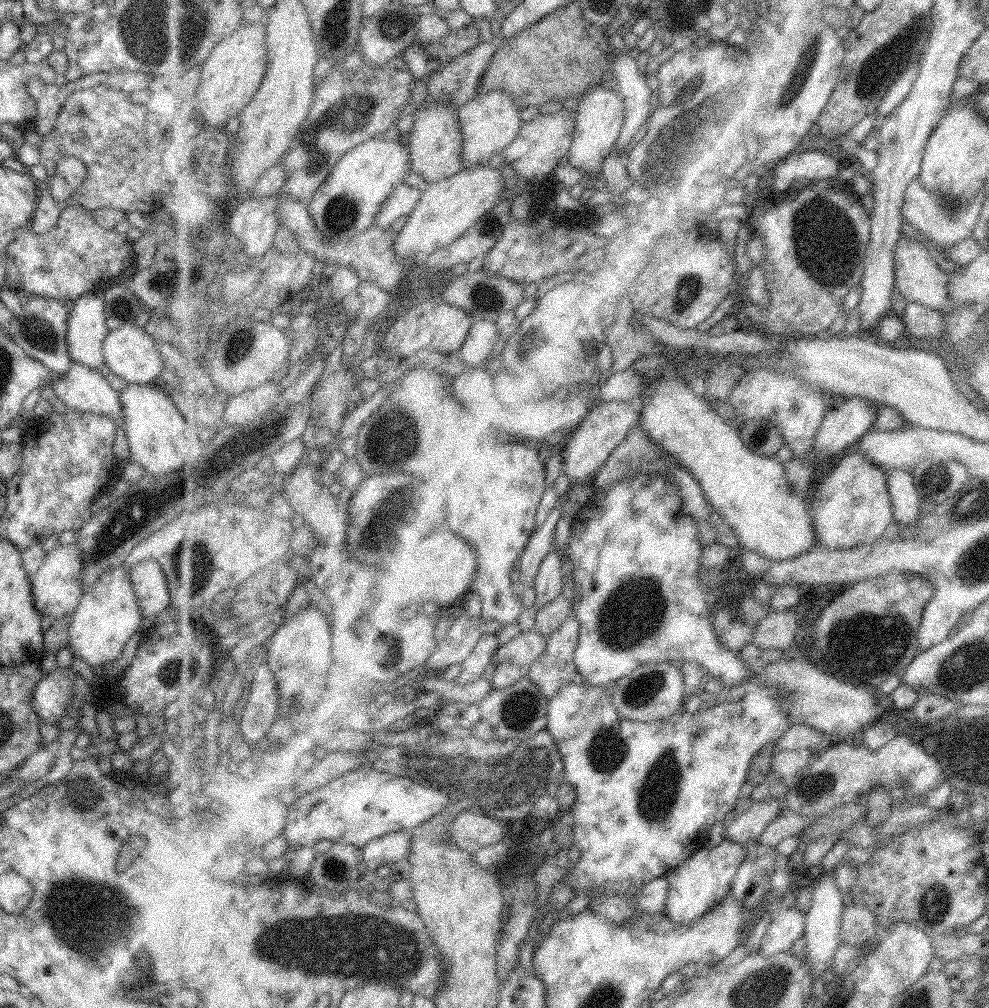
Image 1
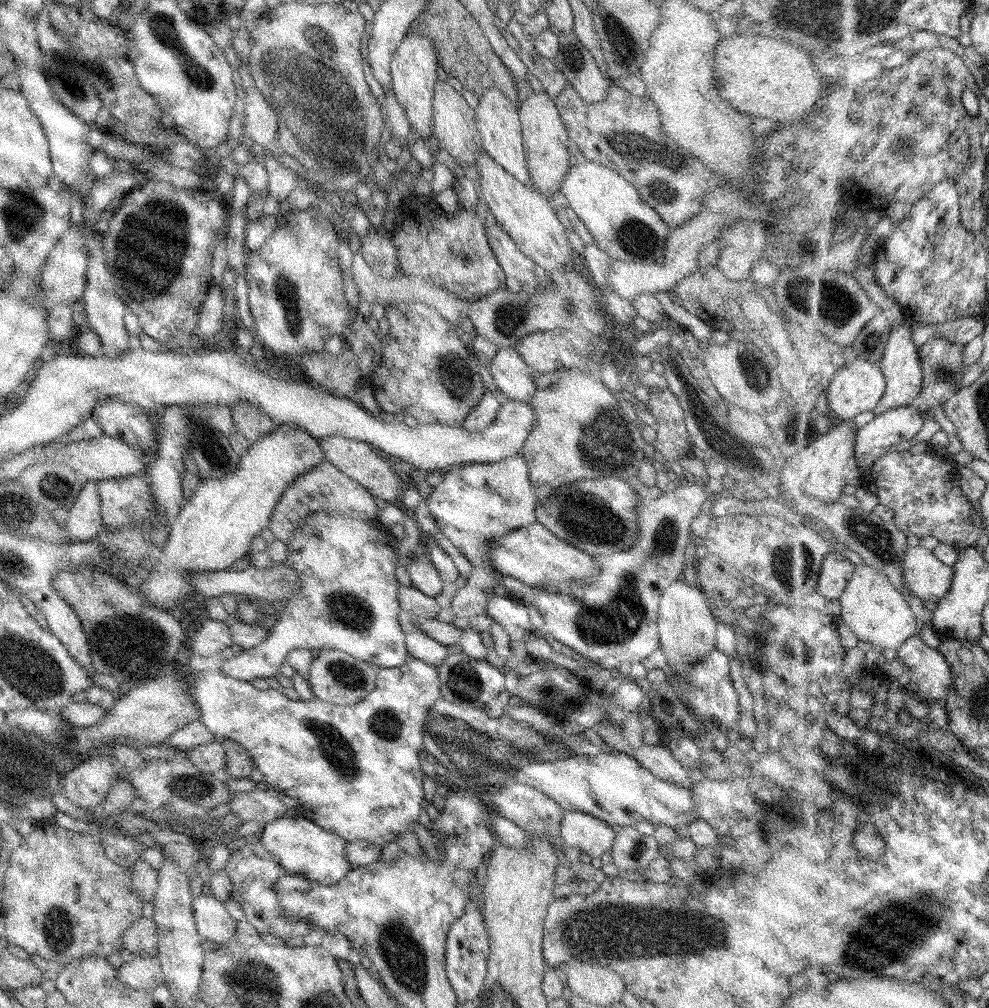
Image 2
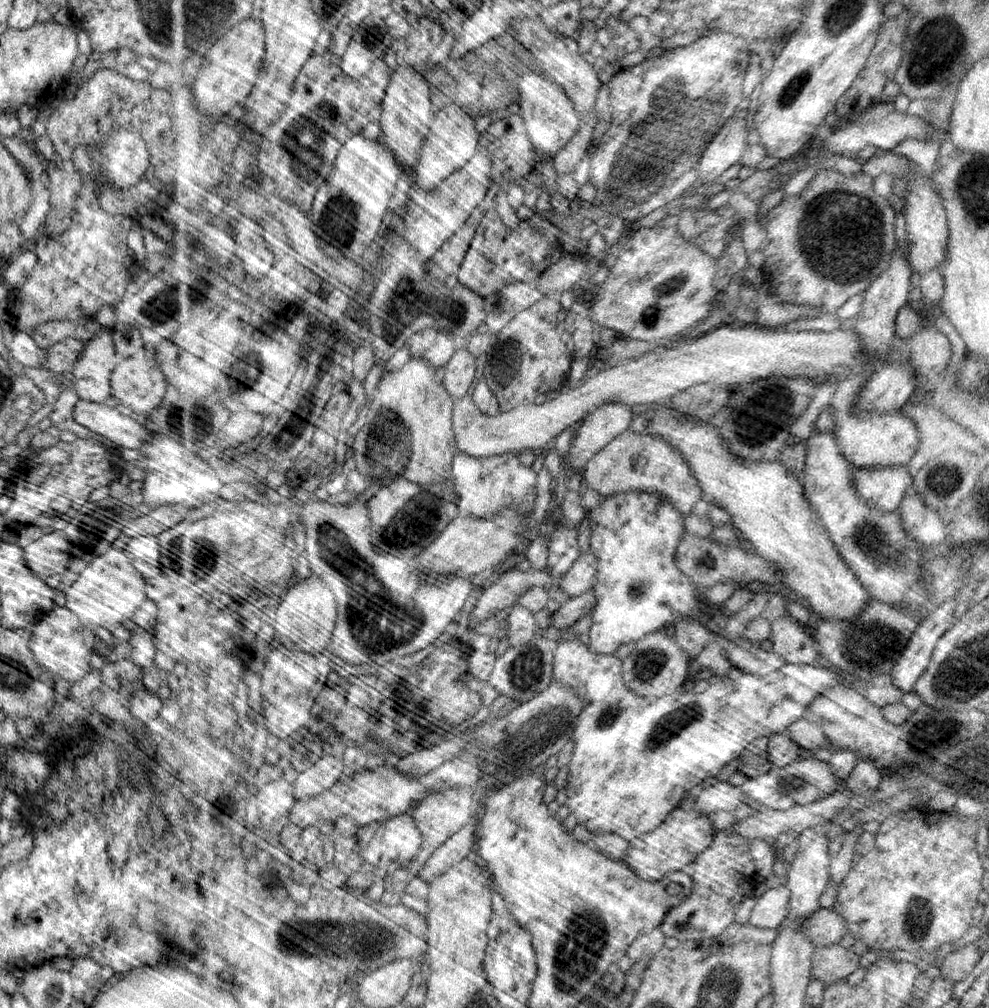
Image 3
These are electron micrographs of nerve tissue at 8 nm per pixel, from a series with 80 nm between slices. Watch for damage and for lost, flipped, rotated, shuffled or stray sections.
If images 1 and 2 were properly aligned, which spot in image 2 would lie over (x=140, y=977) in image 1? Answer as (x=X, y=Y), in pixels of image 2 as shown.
(x=855, y=962)

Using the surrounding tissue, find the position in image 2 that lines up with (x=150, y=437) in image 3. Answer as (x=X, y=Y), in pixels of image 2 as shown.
(x=835, y=446)

